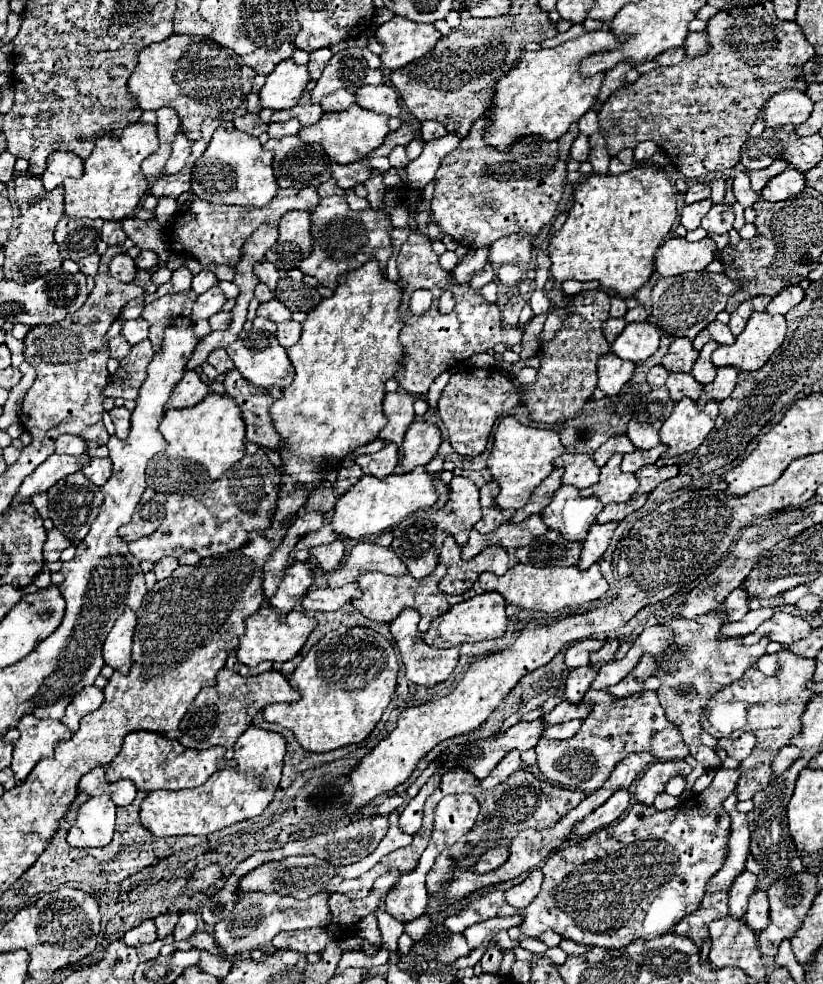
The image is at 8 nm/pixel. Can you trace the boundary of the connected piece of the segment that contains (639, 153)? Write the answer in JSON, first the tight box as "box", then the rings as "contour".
{"box":[634,141,658,163],"contour":[[[644,141],[640,143],[636,149],[634,149],[634,159],[640,163],[640,161],[646,161],[648,157],[652,157],[654,153],[658,151],[658,145],[654,141]]]}

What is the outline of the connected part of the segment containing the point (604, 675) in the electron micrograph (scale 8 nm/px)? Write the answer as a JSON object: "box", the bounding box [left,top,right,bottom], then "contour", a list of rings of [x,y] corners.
{"box":[590,611,768,769],"contour":[[[712,611],[712,613],[704,613],[698,615],[694,619],[686,619],[686,617],[674,617],[672,625],[668,629],[664,629],[662,623],[656,623],[648,629],[644,629],[636,641],[632,643],[630,651],[616,663],[604,665],[600,669],[600,673],[594,677],[590,689],[608,689],[610,685],[622,681],[638,663],[640,657],[650,655],[656,661],[656,677],[660,679],[660,689],[658,699],[660,705],[666,711],[666,717],[670,723],[674,723],[678,727],[678,731],[684,737],[684,743],[690,749],[690,755],[700,761],[706,769],[710,767],[718,767],[718,755],[714,749],[704,747],[700,743],[700,713],[704,709],[704,705],[708,703],[708,699],[724,685],[740,679],[744,675],[746,669],[750,669],[758,657],[762,657],[766,653],[768,647],[768,637],[762,637],[756,645],[742,645],[742,637],[724,637],[720,631],[722,627],[728,623],[726,621],[728,615],[726,611]]]}

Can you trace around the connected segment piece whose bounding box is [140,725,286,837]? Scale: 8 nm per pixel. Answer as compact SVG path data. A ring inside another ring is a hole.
M250 725L234 745L234 759L238 761L236 767L214 773L202 787L196 789L148 793L140 805L140 821L156 837L170 837L210 835L228 825L260 817L278 789L284 755L286 739L280 733Z

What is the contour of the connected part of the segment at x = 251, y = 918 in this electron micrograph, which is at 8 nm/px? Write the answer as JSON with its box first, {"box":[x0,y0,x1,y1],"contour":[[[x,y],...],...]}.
{"box":[214,893,332,959],"contour":[[[250,893],[248,897],[240,899],[230,917],[214,925],[214,939],[216,945],[222,949],[222,955],[226,959],[232,959],[242,953],[250,953],[252,949],[258,949],[274,939],[280,931],[296,931],[296,929],[308,929],[308,927],[324,927],[332,921],[332,913],[328,907],[328,893],[316,893],[304,901],[294,897],[284,897],[278,893],[262,895],[262,893]]]}

